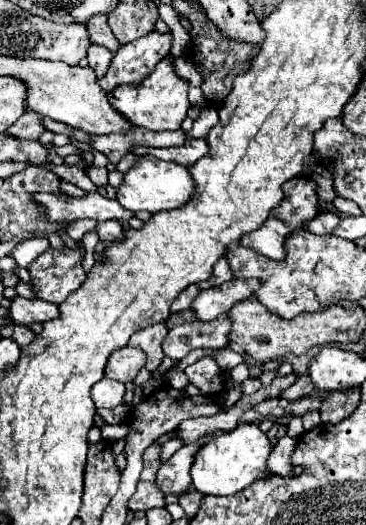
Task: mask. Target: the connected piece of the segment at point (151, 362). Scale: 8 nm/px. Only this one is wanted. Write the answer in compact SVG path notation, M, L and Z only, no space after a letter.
M159 322L159 324L153 324L145 330L139 330L137 334L131 336L129 340L129 346L133 348L141 348L145 354L147 354L147 362L145 362L145 368L149 372L155 372L157 366L161 364L161 358L165 356L163 350L161 350L161 342L167 334L167 328L165 328L165 322Z

